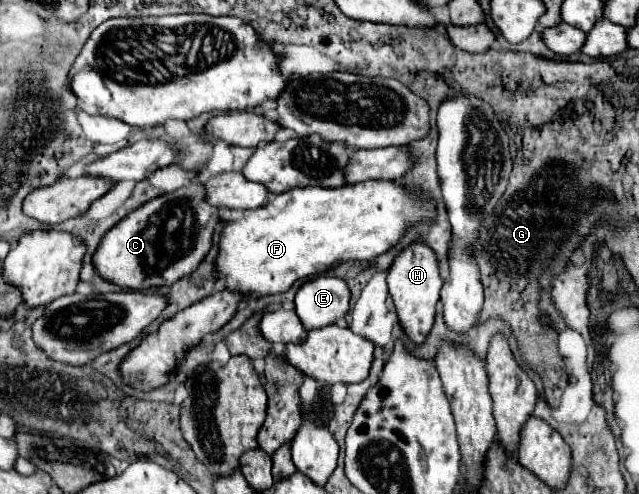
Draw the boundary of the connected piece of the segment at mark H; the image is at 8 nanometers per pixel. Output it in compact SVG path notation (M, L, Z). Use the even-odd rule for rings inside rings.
M412 242L408 248L404 248L392 262L390 274L388 274L388 292L394 298L398 320L404 328L404 332L416 342L422 344L432 328L434 314L436 314L436 302L440 298L442 278L438 270L438 256L426 242Z

